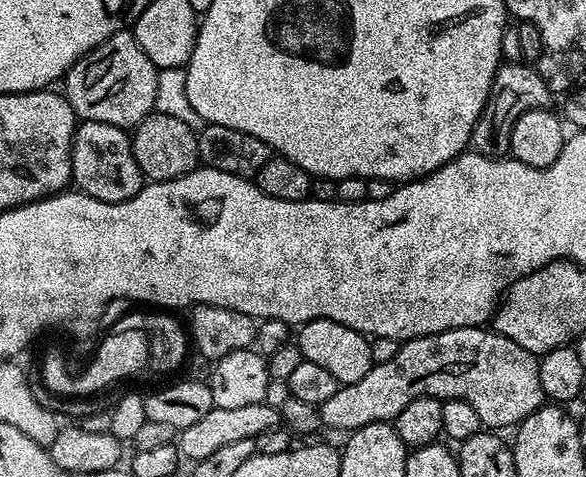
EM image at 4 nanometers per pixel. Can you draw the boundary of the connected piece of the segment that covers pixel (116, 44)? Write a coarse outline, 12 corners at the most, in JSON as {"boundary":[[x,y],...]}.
{"boundary":[[132,31],[88,56],[88,105],[155,110],[159,70]]}

